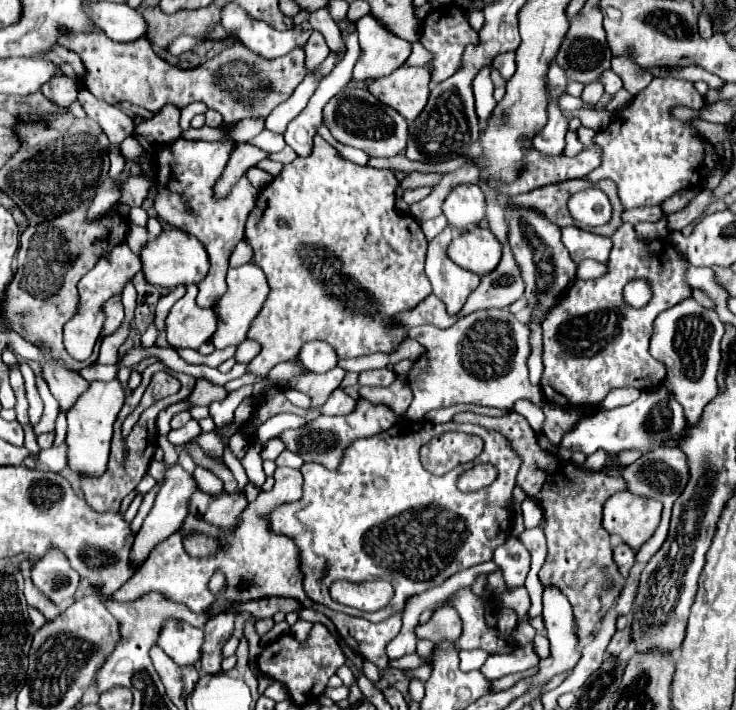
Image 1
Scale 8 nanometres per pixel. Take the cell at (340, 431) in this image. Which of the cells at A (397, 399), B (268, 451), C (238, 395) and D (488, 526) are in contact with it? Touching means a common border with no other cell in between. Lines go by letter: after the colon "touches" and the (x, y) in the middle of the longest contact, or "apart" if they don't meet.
A: touches (382, 405)
B: touches (281, 442)
C: apart
D: touches (348, 446)

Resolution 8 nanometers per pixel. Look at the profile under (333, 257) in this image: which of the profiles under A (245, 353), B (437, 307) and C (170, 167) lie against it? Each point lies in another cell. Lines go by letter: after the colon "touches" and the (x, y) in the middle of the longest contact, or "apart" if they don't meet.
A: touches (258, 347)
B: touches (406, 310)
C: touches (249, 214)

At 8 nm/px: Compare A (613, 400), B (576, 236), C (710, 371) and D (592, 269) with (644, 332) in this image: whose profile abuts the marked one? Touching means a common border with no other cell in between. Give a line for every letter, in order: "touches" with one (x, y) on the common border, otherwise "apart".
A: touches (618, 388)
B: touches (611, 248)
C: touches (652, 334)
D: touches (595, 278)

